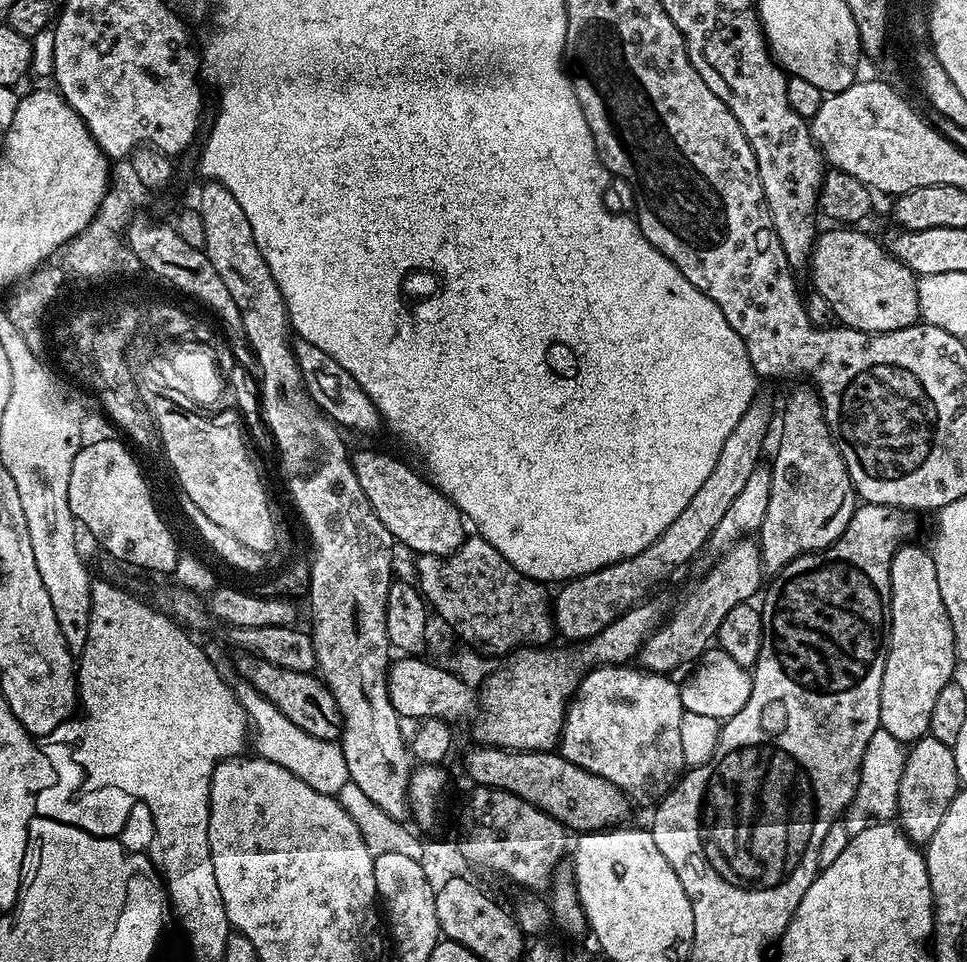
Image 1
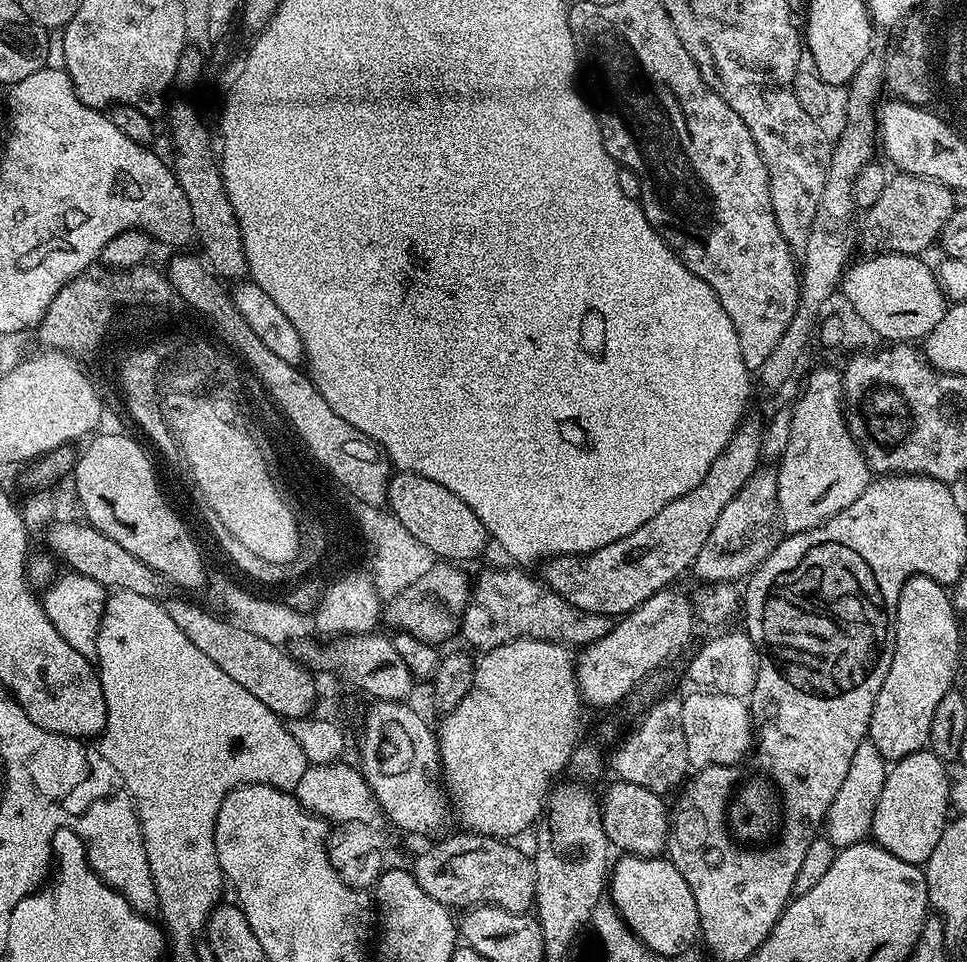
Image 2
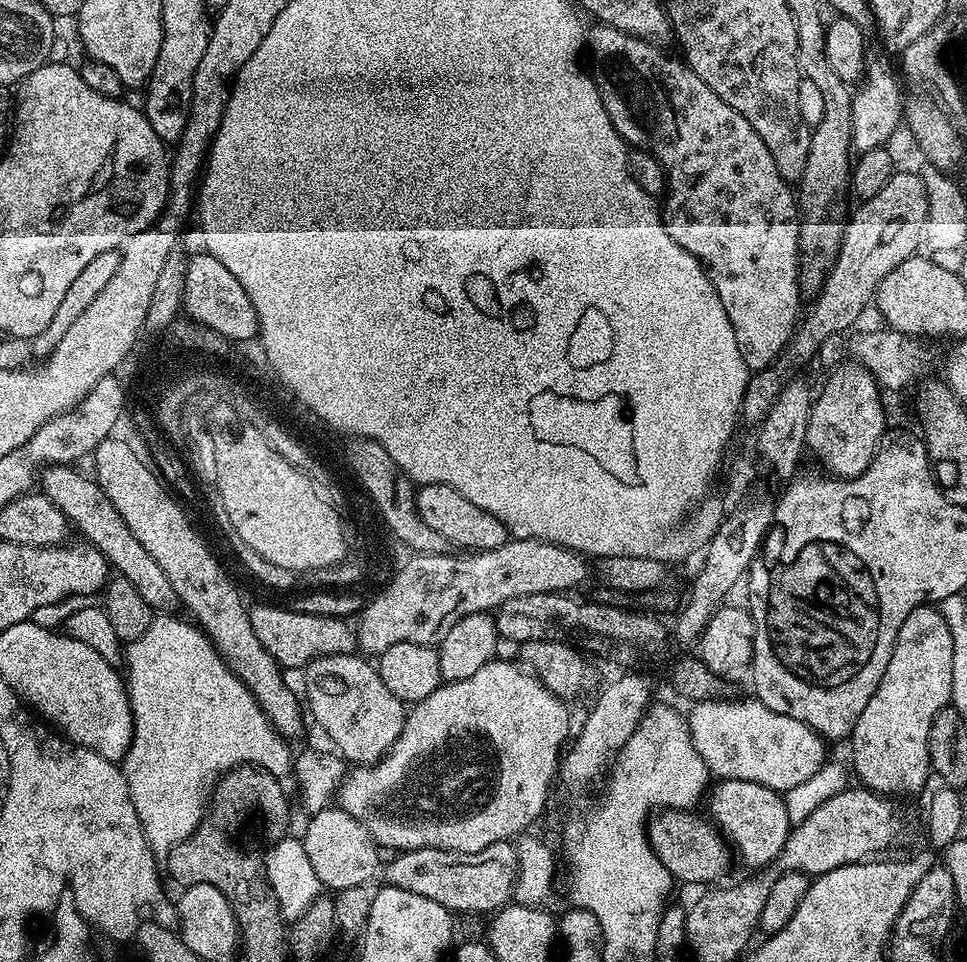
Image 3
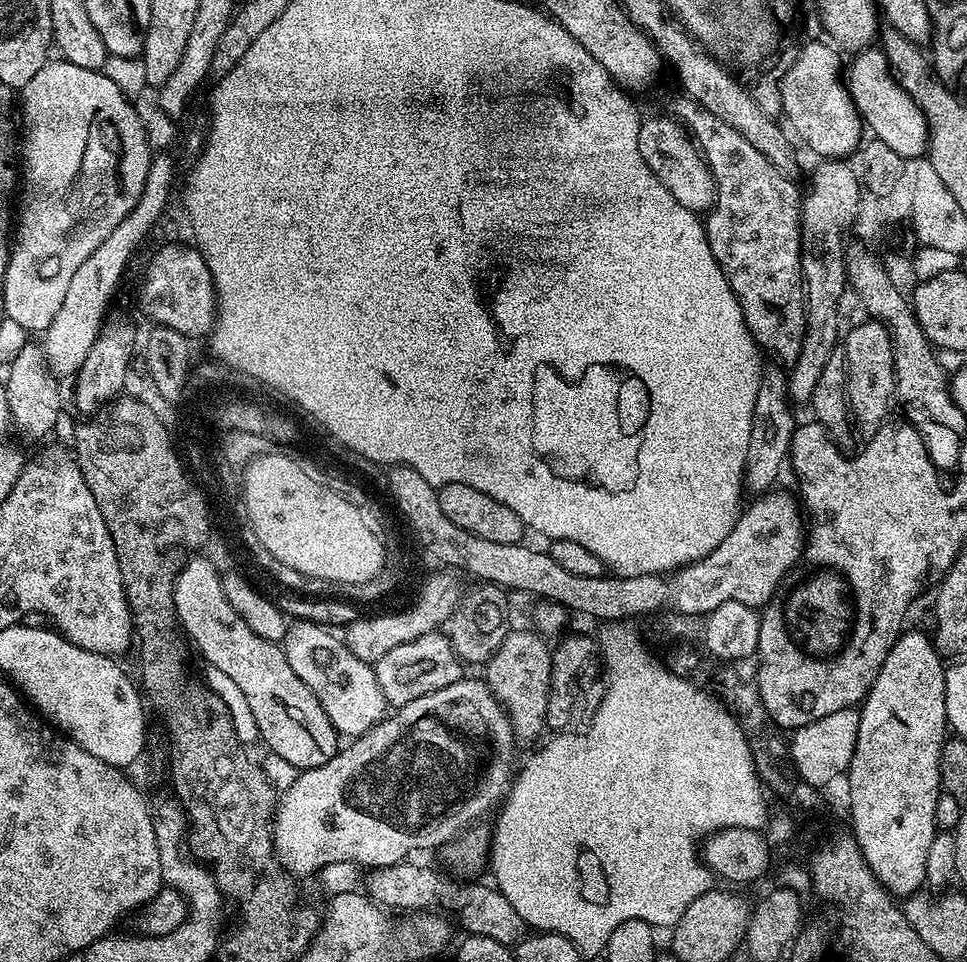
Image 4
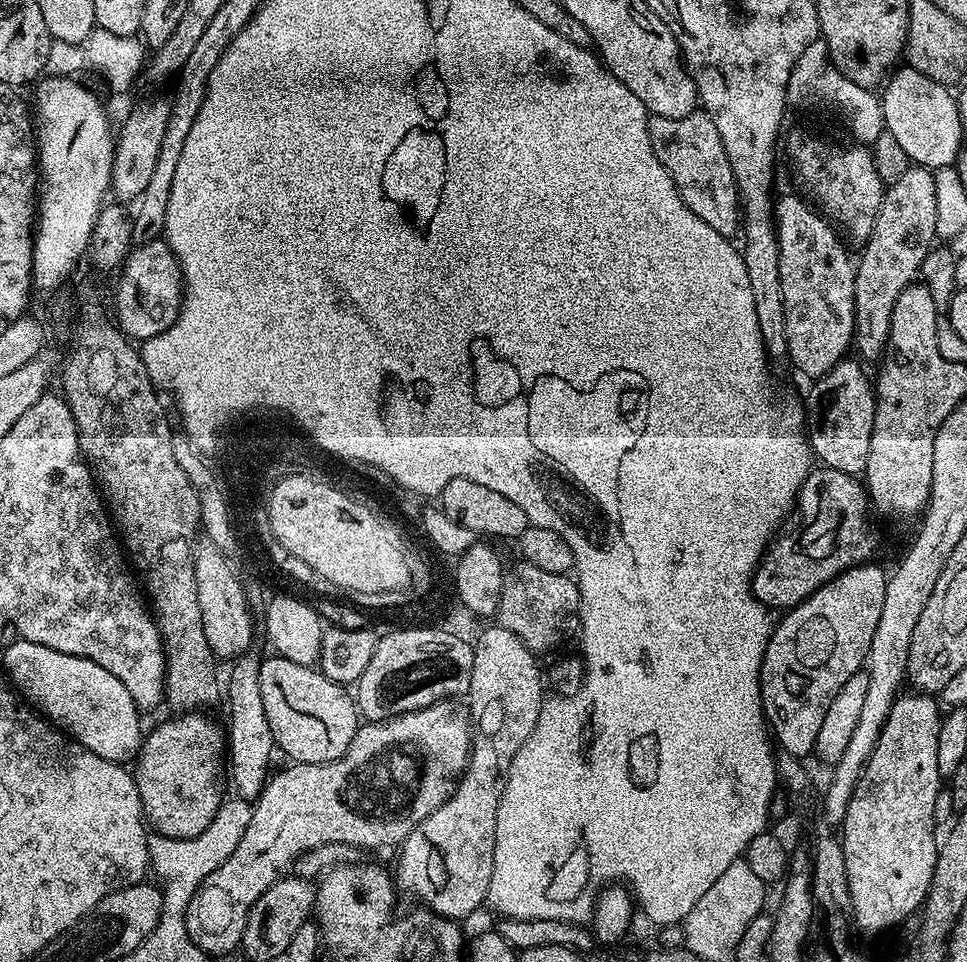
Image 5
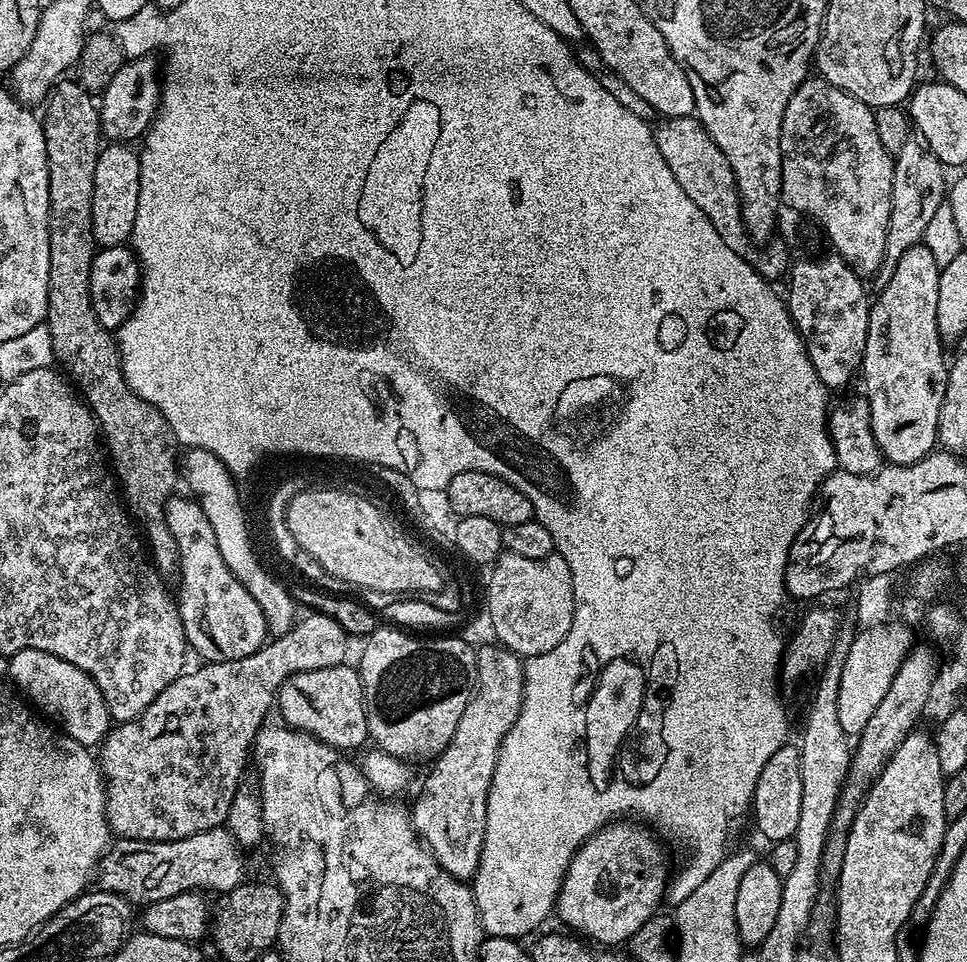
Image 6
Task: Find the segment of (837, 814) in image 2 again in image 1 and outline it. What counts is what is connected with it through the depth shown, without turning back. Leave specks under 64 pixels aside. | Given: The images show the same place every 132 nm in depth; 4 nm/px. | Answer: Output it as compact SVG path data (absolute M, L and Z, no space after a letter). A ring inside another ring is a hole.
M884 728L874 732L867 743L860 767L859 784L855 796L848 804L842 817L849 837L857 836L870 826L889 823L896 815L898 808L899 786L906 760L906 752L901 741L898 741Z

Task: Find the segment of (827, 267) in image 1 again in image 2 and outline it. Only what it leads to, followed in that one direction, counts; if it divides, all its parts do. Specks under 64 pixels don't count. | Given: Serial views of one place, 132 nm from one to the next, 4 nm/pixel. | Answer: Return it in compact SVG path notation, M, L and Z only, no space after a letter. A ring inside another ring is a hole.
M881 252L869 257L869 260L857 259L845 272L842 296L844 292L857 318L882 339L891 342L923 341L934 326L942 322L946 311L946 297L940 289L933 265L928 265L920 256L903 256L897 252Z

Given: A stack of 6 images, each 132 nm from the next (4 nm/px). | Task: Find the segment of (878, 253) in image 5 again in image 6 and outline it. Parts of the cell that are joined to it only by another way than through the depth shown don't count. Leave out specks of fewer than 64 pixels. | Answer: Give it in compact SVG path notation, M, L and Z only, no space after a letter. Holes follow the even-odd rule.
M913 138L906 142L906 146L902 146L902 150L895 153L894 163L892 166L892 193L890 194L890 222L886 230L886 250L884 251L885 263L874 274L875 287L877 289L885 288L892 277L893 266L898 262L898 258L902 258L902 254L906 254L906 250L910 250L910 246L921 243L926 234L926 226L929 225L930 218L937 213L938 206L946 201L946 182L944 184L944 172L946 173L946 165L932 153L930 149L924 145L919 139Z

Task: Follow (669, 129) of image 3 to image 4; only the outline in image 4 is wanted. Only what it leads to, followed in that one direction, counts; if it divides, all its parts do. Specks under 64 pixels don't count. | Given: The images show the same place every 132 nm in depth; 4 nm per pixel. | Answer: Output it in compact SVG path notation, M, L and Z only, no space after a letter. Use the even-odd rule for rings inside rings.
M683 94L677 96L670 109L671 115L688 129L716 183L716 201L703 221L710 250L742 306L744 321L757 345L765 353L773 352L781 365L791 366L796 363L804 338L804 289L800 275L801 189L796 189L785 173L766 162L766 157L754 150L734 126L726 126L722 118L714 118L714 114L702 108L698 101Z

